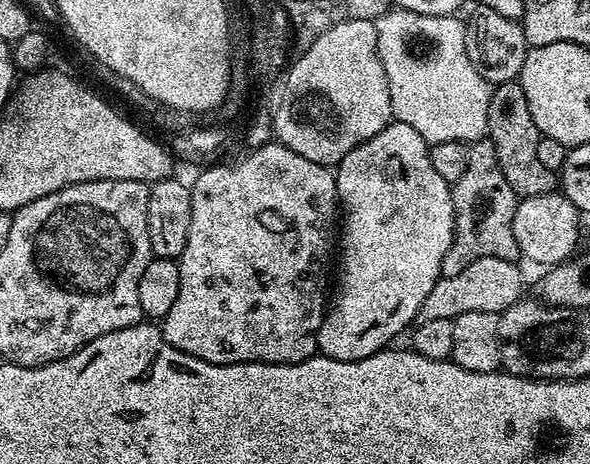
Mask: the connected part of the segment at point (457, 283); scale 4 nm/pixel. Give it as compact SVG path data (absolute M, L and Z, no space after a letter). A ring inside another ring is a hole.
M486 256L482 260L474 260L474 264L466 264L466 268L458 272L458 276L438 279L422 304L418 315L419 321L452 320L462 316L462 312L503 314L506 308L519 302L526 294L524 274L515 266L516 264L511 258Z

